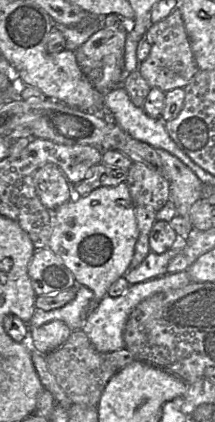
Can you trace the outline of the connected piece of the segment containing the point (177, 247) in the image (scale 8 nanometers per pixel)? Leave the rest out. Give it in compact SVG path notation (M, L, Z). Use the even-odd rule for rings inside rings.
M178 239L172 248L162 254L150 251L138 267L128 270L124 275L125 278L130 284L136 284L164 276L168 273L167 267L170 260L181 251L184 244L185 240Z

